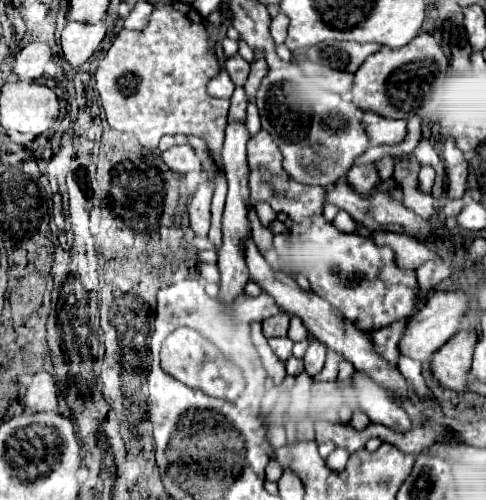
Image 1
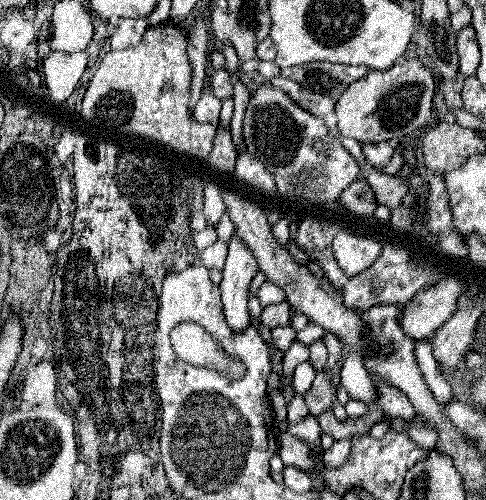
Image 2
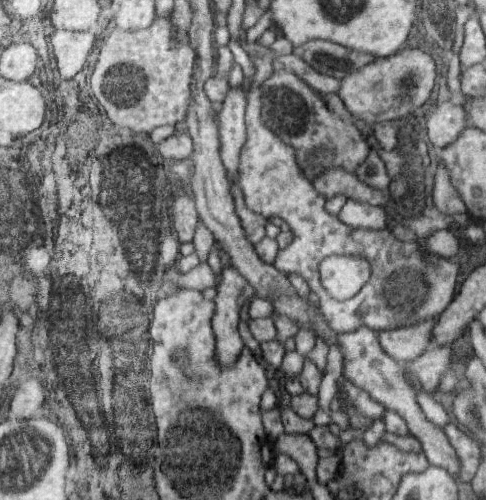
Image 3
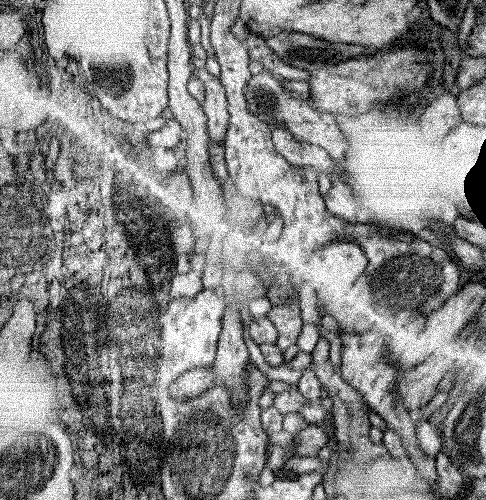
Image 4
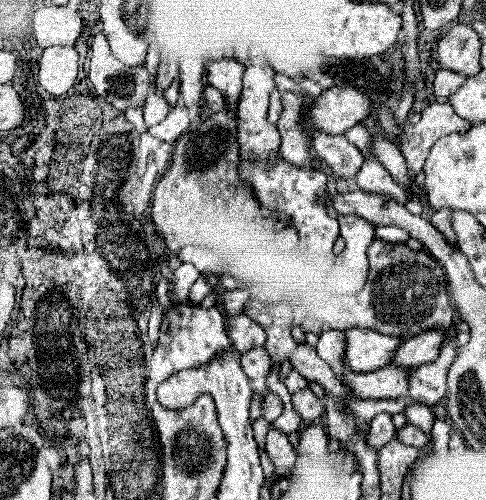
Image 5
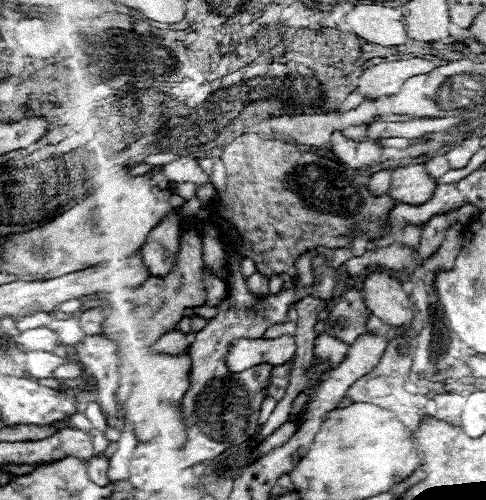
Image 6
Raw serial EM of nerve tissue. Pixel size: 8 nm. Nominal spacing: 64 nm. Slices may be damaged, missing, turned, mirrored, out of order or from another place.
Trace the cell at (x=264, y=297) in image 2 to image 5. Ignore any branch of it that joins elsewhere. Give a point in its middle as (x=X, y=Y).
(x=235, y=301)

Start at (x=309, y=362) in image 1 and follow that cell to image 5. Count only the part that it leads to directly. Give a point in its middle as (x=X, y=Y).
(x=306, y=402)

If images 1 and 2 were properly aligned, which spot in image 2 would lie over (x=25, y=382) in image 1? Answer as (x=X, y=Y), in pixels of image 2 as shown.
(x=31, y=369)

